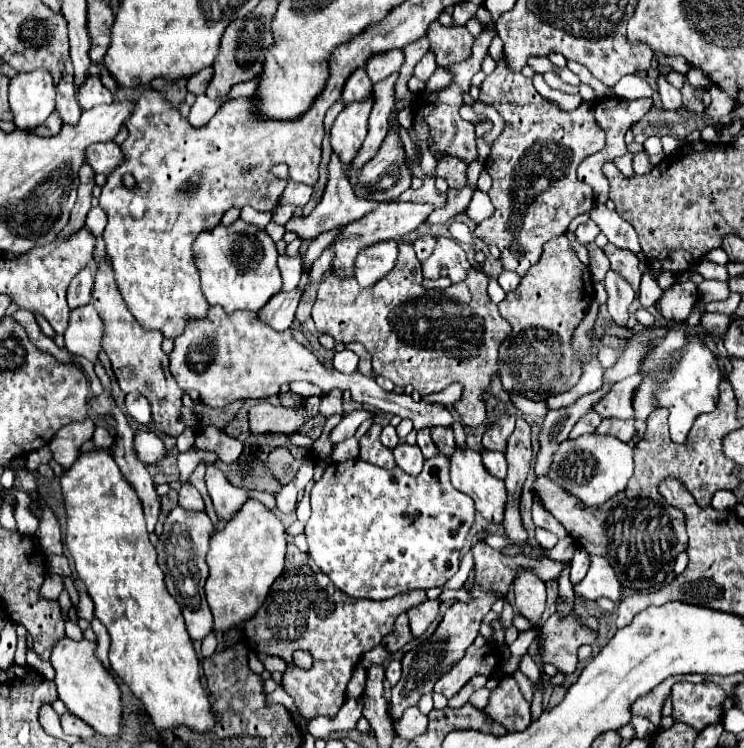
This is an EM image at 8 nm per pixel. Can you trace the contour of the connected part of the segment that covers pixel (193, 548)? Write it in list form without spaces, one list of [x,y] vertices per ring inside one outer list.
[[[175,507],[165,519],[163,535],[159,537],[159,543],[155,547],[159,567],[165,573],[167,591],[181,605],[187,633],[193,641],[201,641],[205,635],[209,635],[213,631],[213,617],[211,617],[211,609],[205,601],[205,589],[203,589],[207,575],[209,575],[205,555],[209,549],[209,537],[213,530],[213,523],[205,511],[187,511],[187,509]]]

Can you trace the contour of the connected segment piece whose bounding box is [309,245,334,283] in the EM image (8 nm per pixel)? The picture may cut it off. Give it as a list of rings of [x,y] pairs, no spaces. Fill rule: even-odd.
[[[328,245],[319,258],[317,258],[312,265],[311,271],[309,273],[309,278],[311,282],[318,282],[322,275],[328,270],[332,264],[334,258],[334,251],[331,245]]]

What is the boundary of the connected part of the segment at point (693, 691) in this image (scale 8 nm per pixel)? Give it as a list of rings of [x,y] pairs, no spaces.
[[[675,683],[671,689],[673,719],[691,725],[695,731],[703,731],[707,725],[715,725],[723,717],[725,691],[715,683]]]

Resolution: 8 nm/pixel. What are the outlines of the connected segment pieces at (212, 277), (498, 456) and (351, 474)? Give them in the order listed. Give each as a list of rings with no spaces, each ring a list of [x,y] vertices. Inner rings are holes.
[[[237,219],[231,225],[219,223],[215,229],[203,231],[193,245],[195,267],[201,277],[201,291],[209,305],[221,305],[227,313],[233,311],[259,311],[275,293],[283,287],[283,277],[277,267],[277,247],[275,241],[255,225]],[[251,235],[261,239],[261,253],[255,263],[251,263]]]
[[[485,451],[483,453],[483,465],[487,467],[487,471],[499,479],[505,479],[507,475],[507,461],[505,461],[505,453],[499,451]]]
[[[441,453],[427,459],[417,477],[403,473],[399,467],[387,471],[361,459],[331,463],[311,491],[311,517],[307,521],[309,555],[335,587],[349,597],[381,601],[411,589],[443,587],[459,569],[459,551],[473,525],[473,513],[471,497],[451,485],[449,459]]]

